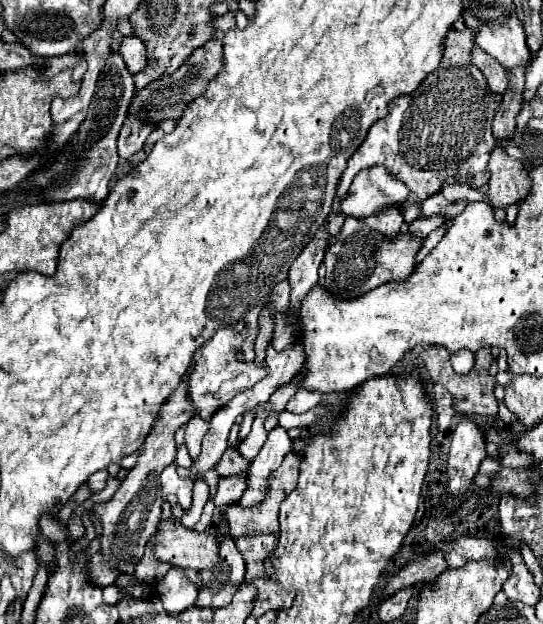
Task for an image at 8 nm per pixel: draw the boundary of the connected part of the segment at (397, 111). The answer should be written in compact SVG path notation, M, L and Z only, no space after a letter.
M449 29L443 39L441 65L421 81L415 93L391 101L387 117L371 125L367 139L353 153L341 177L335 207L347 193L353 177L375 165L385 167L407 185L409 195L401 205L407 225L421 217L421 203L439 193L445 183L457 181L479 189L489 181L489 155L499 147L499 139L495 139L489 125L489 115L495 115L501 95L489 89L483 73L479 73L471 61L473 37L475 31L471 29Z

